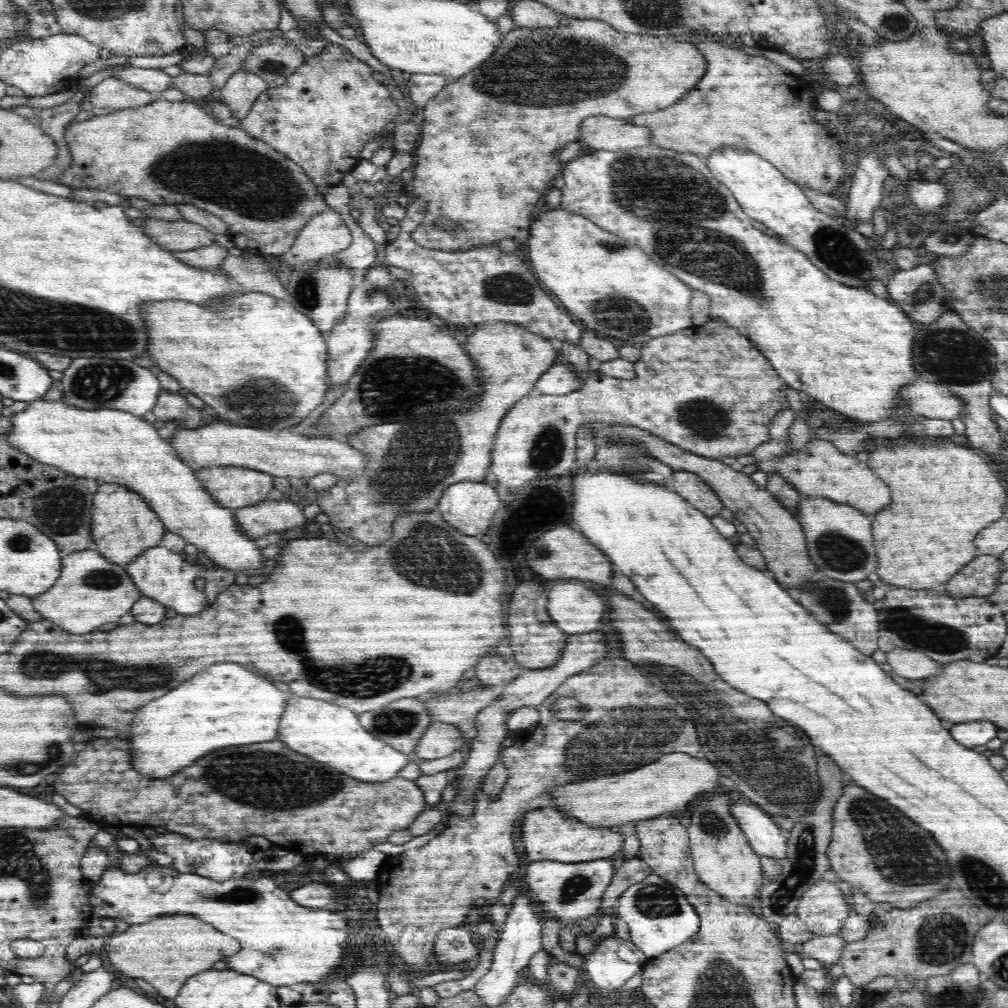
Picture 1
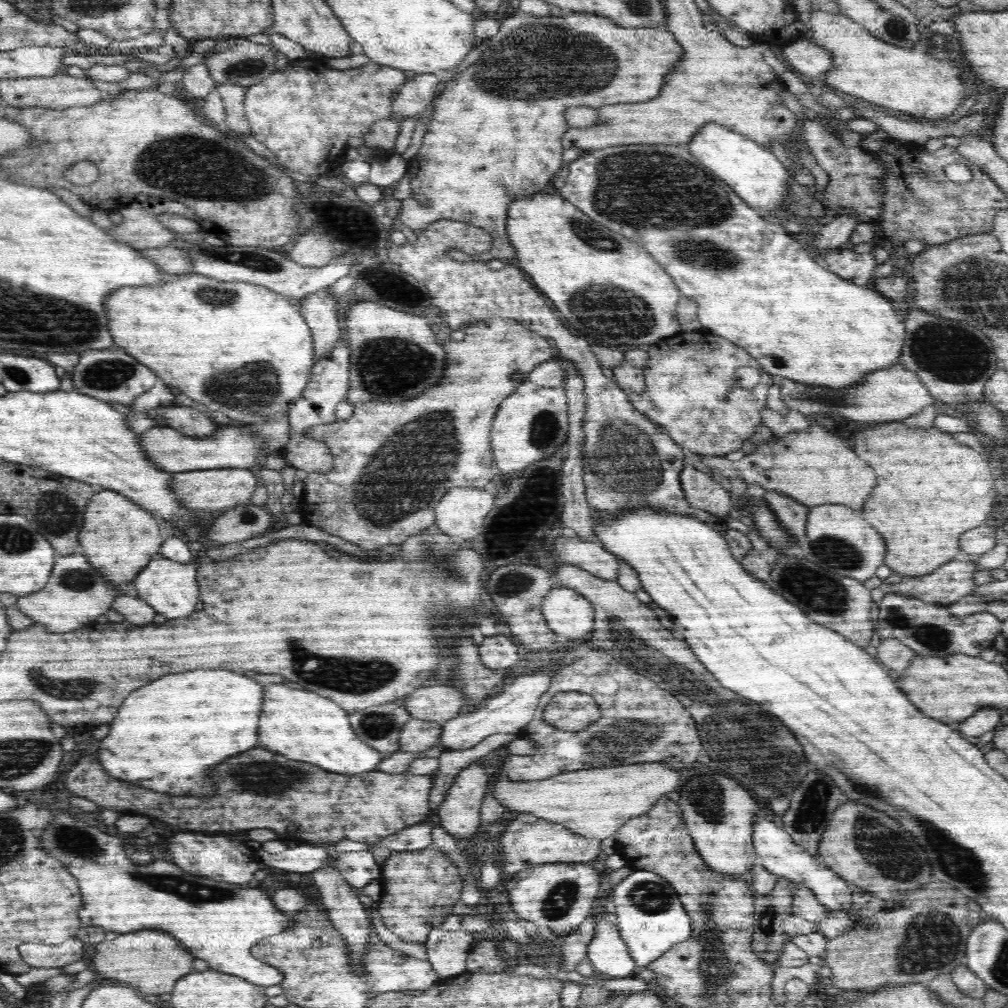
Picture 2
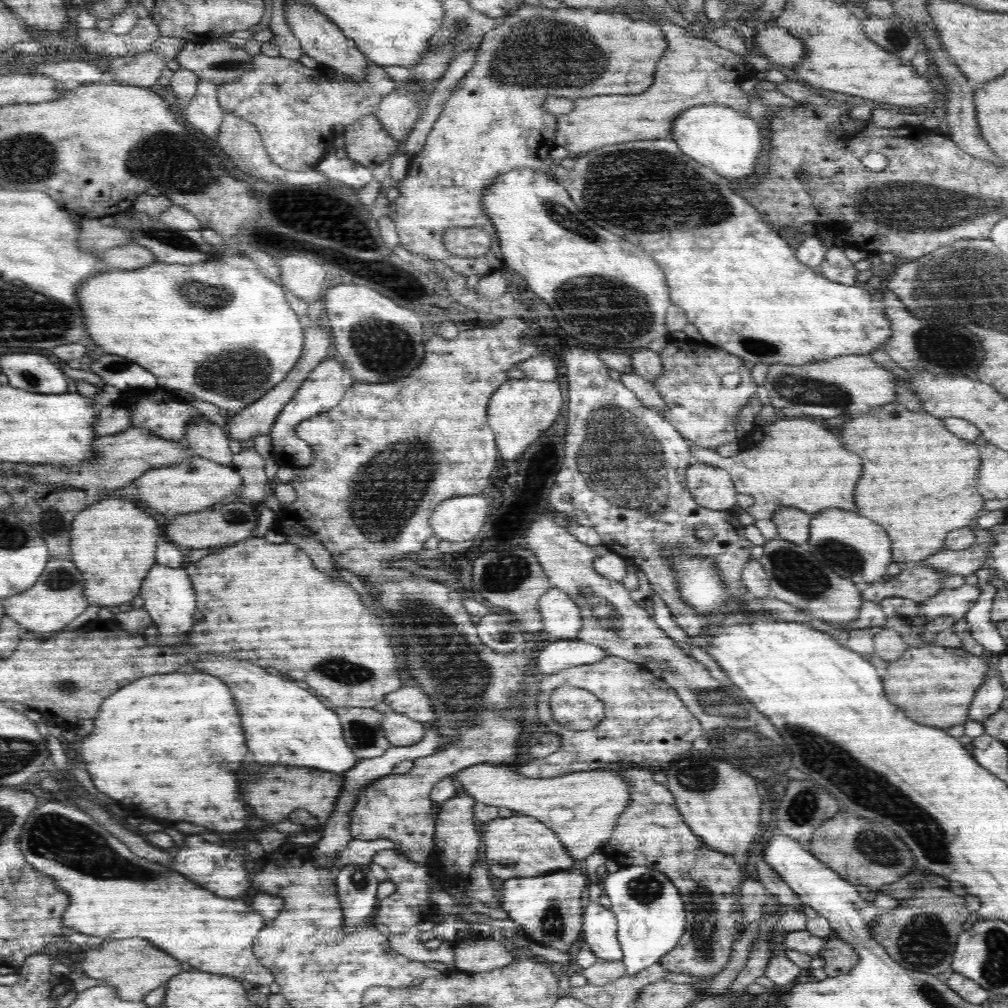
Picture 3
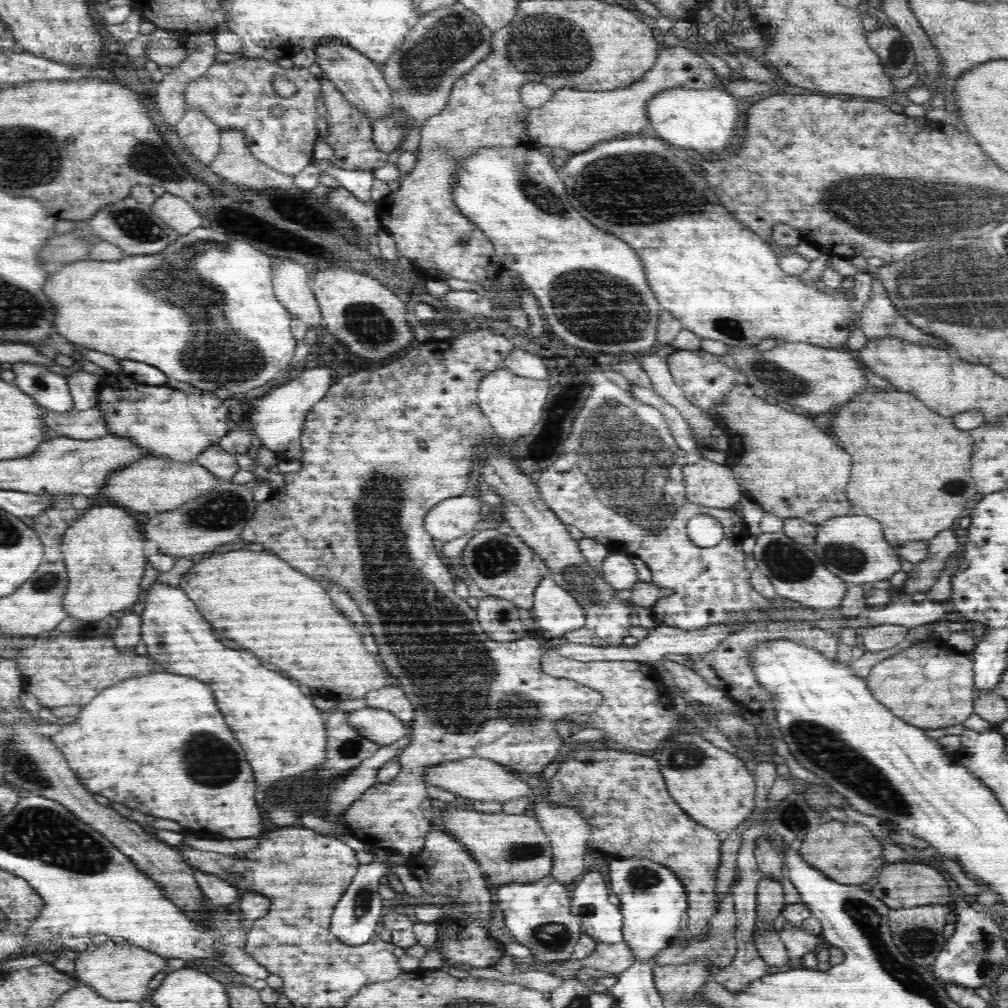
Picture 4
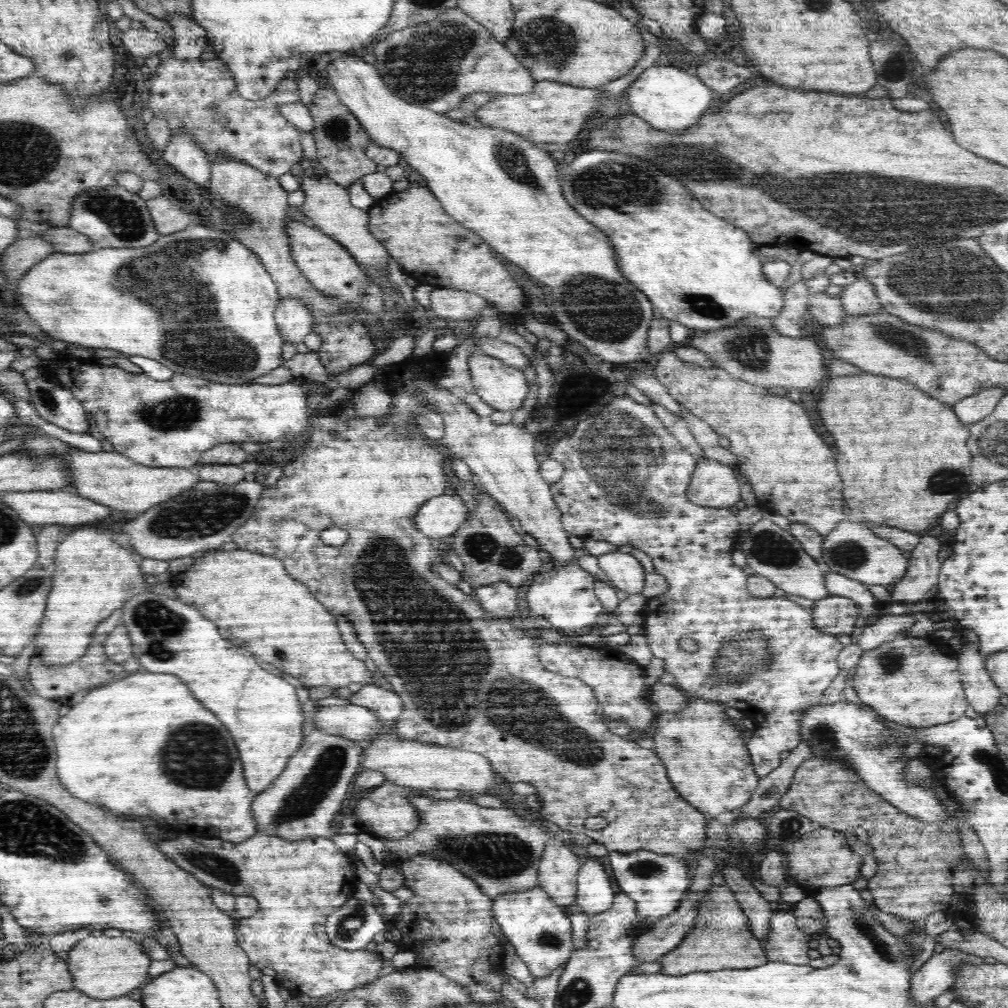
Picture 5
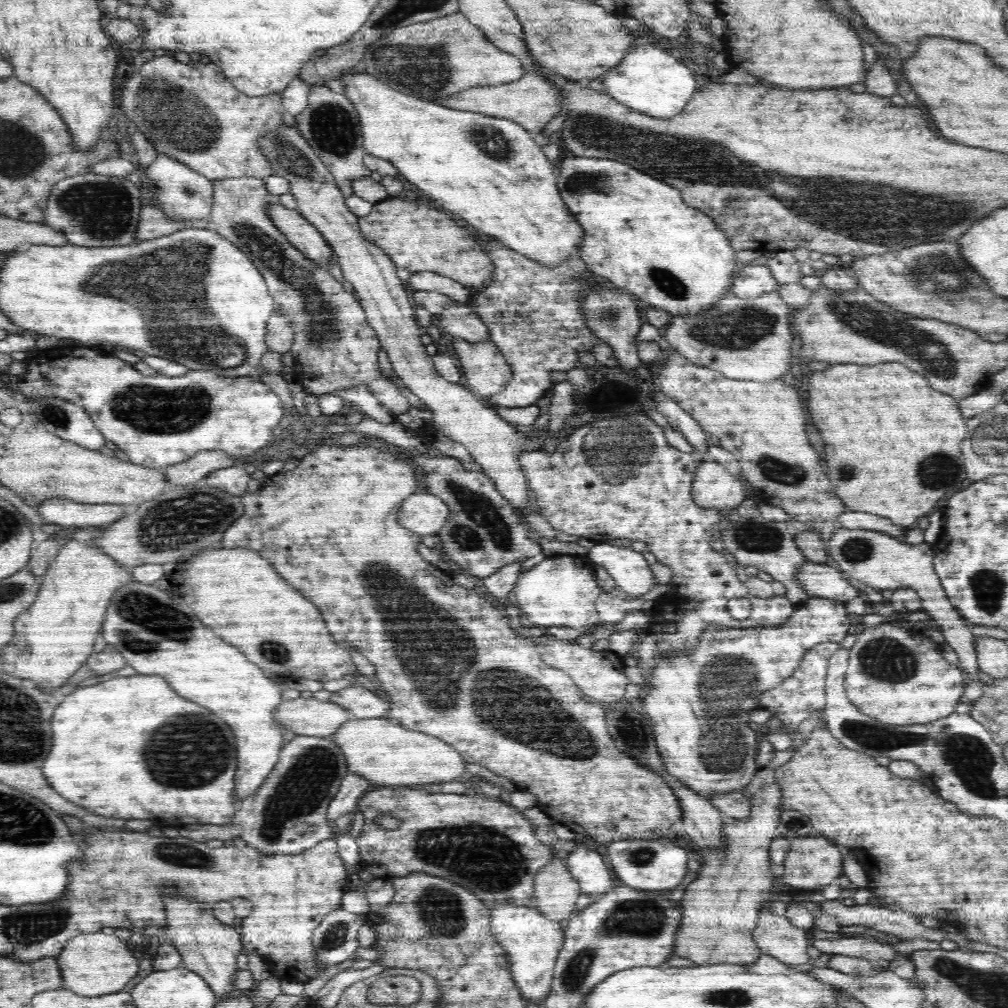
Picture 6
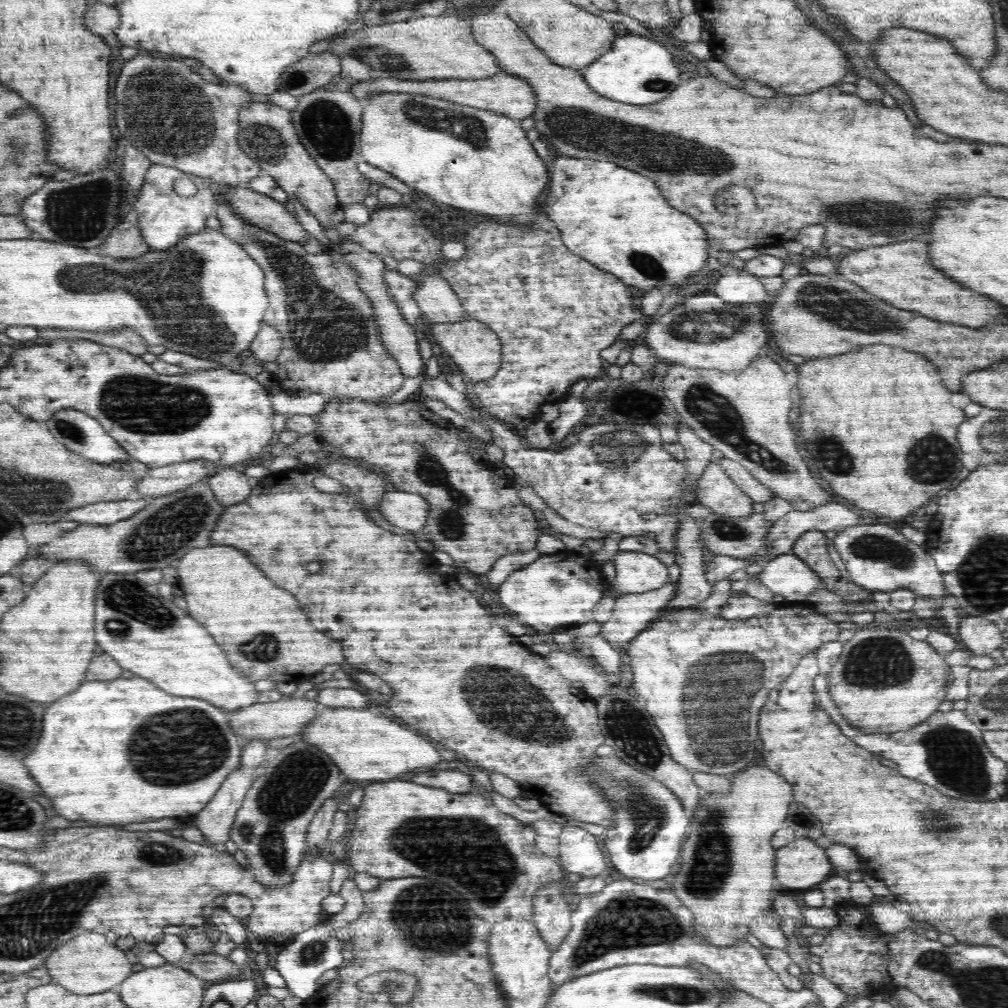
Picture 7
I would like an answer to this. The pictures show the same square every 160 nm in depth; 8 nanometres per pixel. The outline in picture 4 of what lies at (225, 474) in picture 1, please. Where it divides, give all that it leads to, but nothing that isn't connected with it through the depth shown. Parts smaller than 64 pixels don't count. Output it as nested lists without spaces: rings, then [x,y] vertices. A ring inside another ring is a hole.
[[[152,456],[140,458],[132,464],[128,464],[126,468],[120,468],[116,472],[112,472],[106,480],[106,486],[100,490],[99,494],[104,494],[114,504],[118,507],[122,507],[128,511],[132,512],[152,512],[152,516],[156,516],[156,512],[164,512],[168,510],[176,510],[180,508],[182,504],[186,504],[188,500],[194,500],[202,494],[210,493],[210,490],[214,490],[218,486],[218,480],[216,475],[210,473],[210,471],[204,466],[197,463],[197,461],[192,462],[182,462],[182,461],[172,461],[166,458],[156,458]]]

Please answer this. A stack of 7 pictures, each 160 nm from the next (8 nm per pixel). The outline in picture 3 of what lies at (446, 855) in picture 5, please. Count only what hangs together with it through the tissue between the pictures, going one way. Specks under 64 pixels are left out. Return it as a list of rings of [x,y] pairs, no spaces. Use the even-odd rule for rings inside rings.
[[[527,815],[512,816],[498,818],[490,823],[478,824],[478,826],[482,842],[482,861],[496,878],[502,878],[505,881],[514,877],[535,877],[552,871],[572,869],[574,866],[574,859],[570,858],[570,853],[566,851],[566,847],[562,846],[558,834],[536,818]]]

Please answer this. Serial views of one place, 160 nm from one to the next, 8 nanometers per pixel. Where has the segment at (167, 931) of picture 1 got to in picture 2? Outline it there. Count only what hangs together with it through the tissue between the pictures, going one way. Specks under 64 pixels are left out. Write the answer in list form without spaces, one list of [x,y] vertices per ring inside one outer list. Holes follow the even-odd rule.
[[[140,930],[130,934],[120,934],[112,940],[104,939],[96,944],[96,953],[90,968],[102,978],[115,978],[118,982],[128,982],[142,996],[146,994],[170,994],[176,980],[194,972],[194,955],[188,950],[178,950],[182,944],[166,932],[160,930]]]

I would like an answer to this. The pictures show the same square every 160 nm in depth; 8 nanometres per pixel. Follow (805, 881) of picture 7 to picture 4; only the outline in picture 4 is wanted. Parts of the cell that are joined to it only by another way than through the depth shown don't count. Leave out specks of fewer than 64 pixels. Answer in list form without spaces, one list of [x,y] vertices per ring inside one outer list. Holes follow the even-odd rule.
[[[827,818],[814,830],[810,830],[802,841],[798,850],[802,859],[810,867],[822,871],[826,877],[846,885],[868,883],[870,878],[874,878],[874,874],[877,876],[886,865],[884,864],[884,848],[872,836],[872,832],[860,824],[837,822]]]

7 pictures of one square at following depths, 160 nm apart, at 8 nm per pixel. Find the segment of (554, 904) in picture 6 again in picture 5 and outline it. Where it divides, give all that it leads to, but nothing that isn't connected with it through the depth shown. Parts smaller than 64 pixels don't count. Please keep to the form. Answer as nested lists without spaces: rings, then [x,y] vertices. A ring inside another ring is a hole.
[[[554,836],[547,840],[539,868],[538,887],[542,887],[556,905],[571,911],[576,906],[577,874],[580,870],[580,858],[568,848],[566,841]]]

